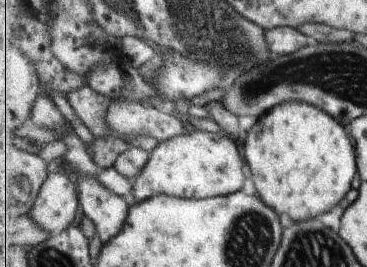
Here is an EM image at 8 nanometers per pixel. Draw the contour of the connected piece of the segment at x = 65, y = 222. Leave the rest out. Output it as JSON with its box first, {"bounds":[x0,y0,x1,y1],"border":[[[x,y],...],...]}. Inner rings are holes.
{"bounds":[27,171,80,236],"border":[[[60,171],[50,173],[46,182],[42,185],[42,189],[38,195],[38,201],[27,214],[32,220],[35,220],[40,226],[51,236],[65,231],[79,213],[80,197],[77,195],[77,187],[75,183],[65,176],[65,172]]]}

